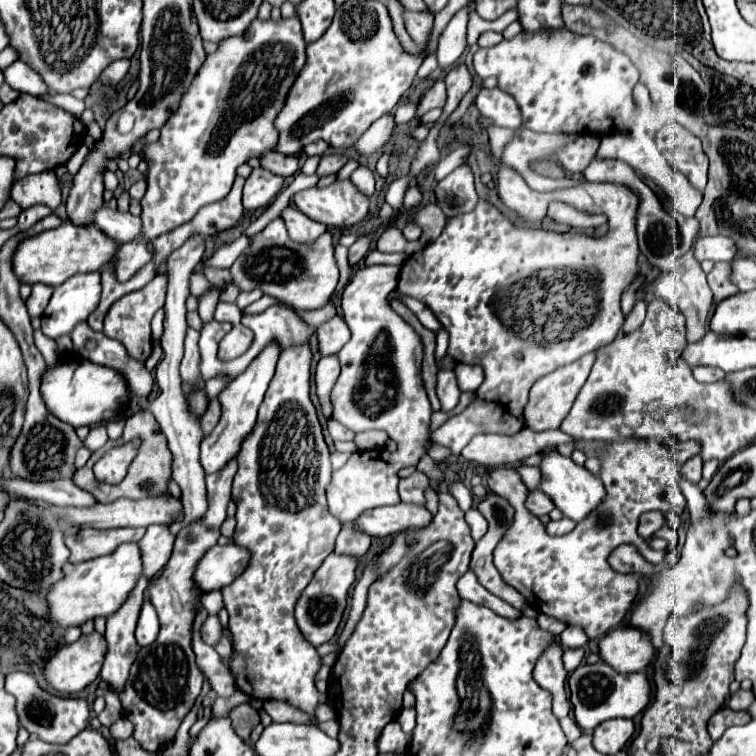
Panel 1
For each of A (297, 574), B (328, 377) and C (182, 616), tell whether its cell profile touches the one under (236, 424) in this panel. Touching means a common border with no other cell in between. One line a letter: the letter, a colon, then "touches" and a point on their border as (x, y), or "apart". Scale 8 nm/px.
A: touches (260, 405)
B: apart
C: touches (223, 468)

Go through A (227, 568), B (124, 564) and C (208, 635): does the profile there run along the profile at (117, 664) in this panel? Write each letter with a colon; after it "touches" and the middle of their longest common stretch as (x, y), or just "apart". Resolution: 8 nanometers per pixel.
A: apart
B: touches (125, 598)
C: apart

